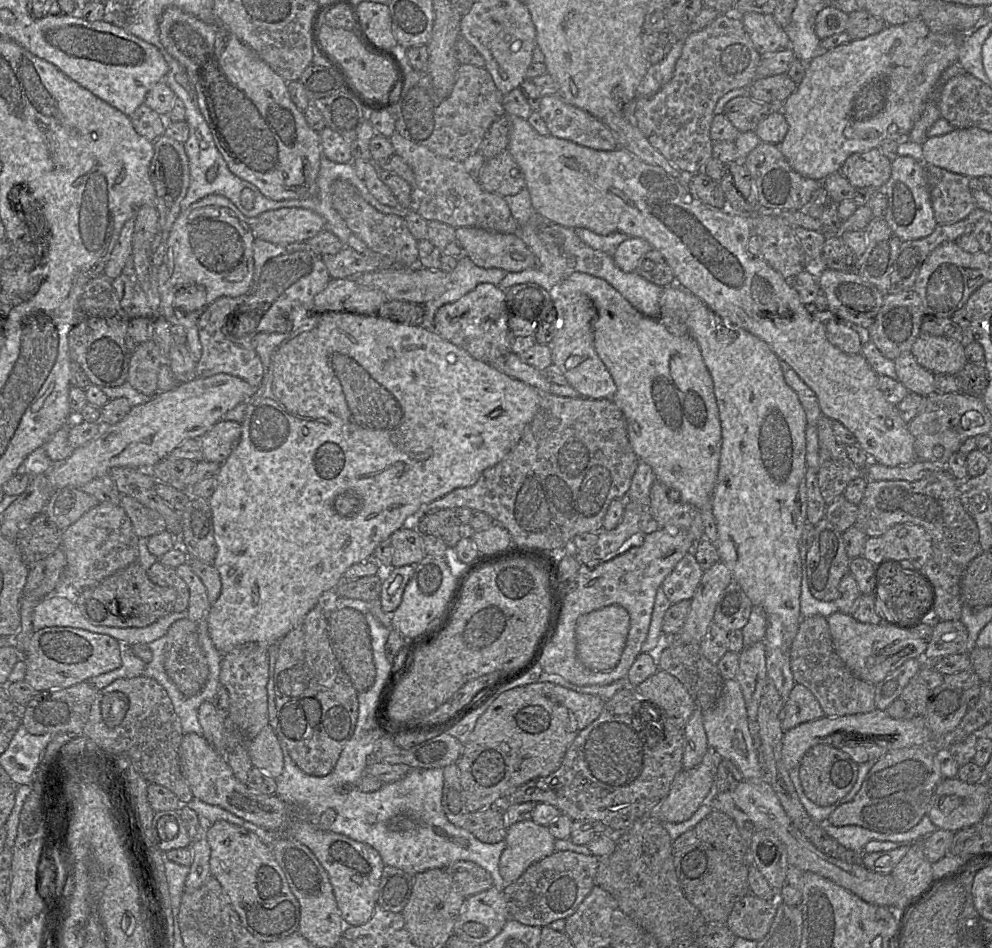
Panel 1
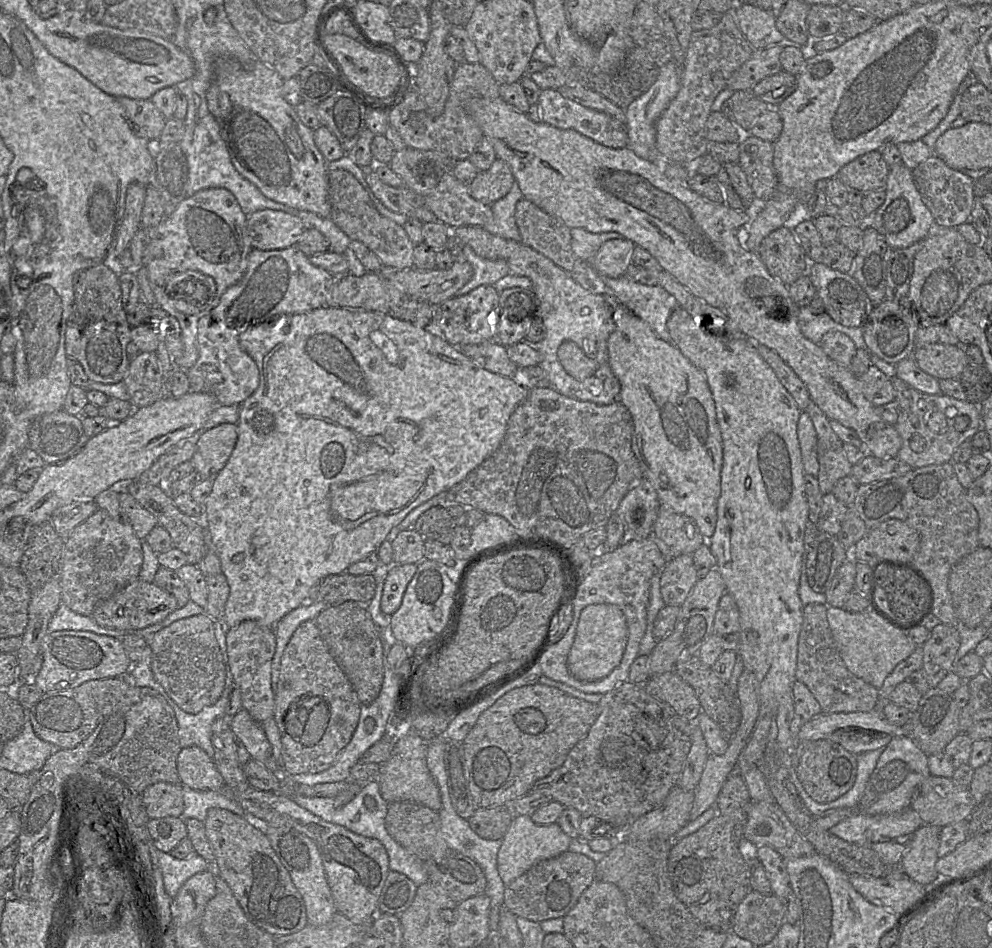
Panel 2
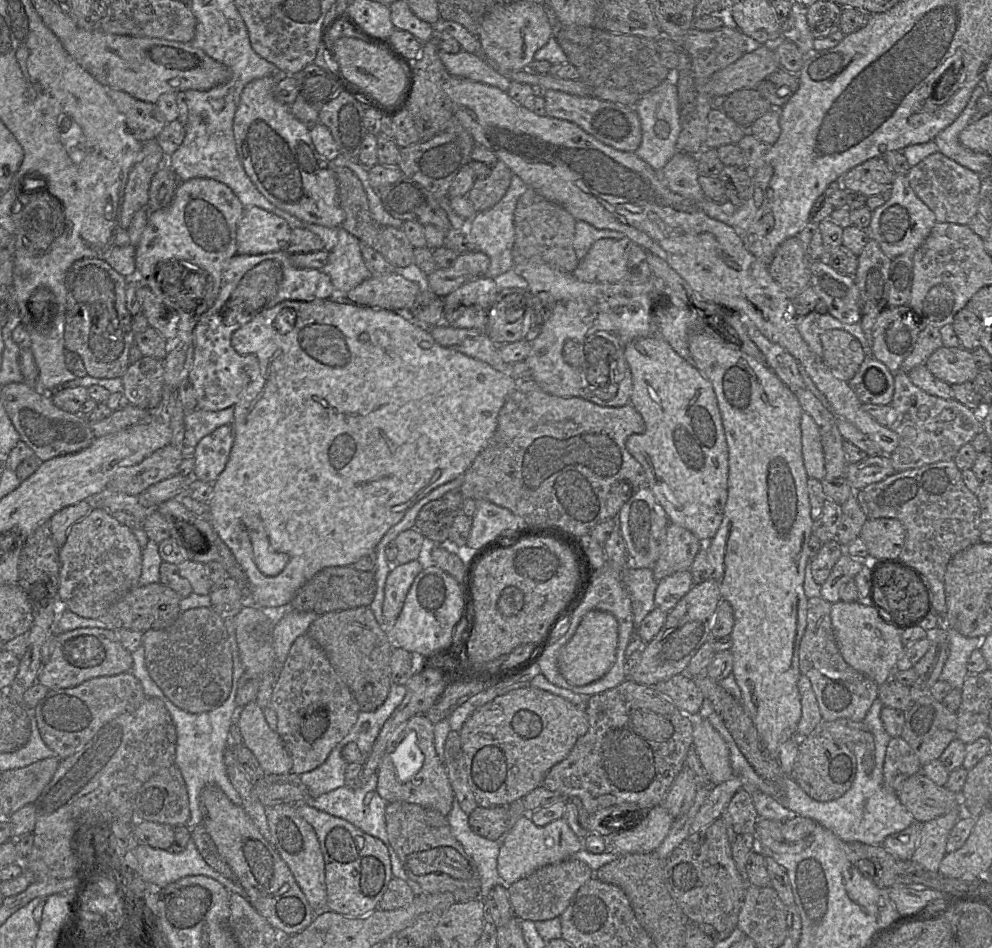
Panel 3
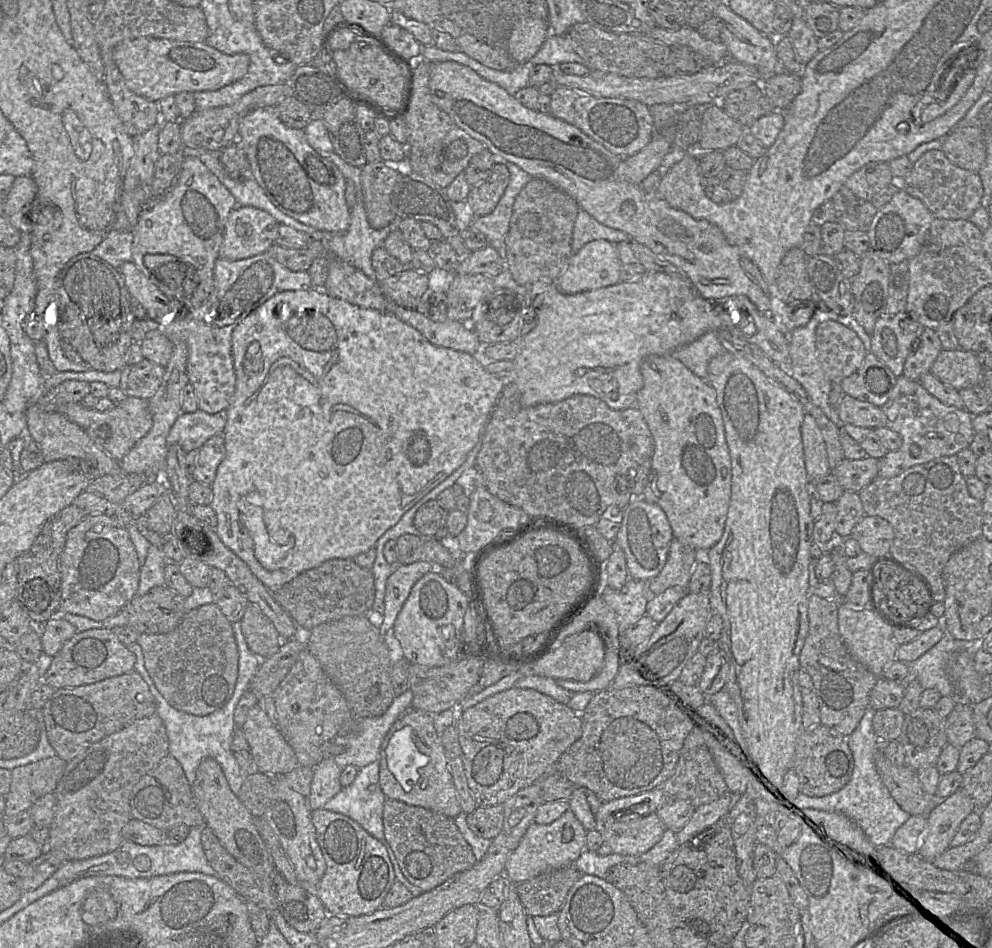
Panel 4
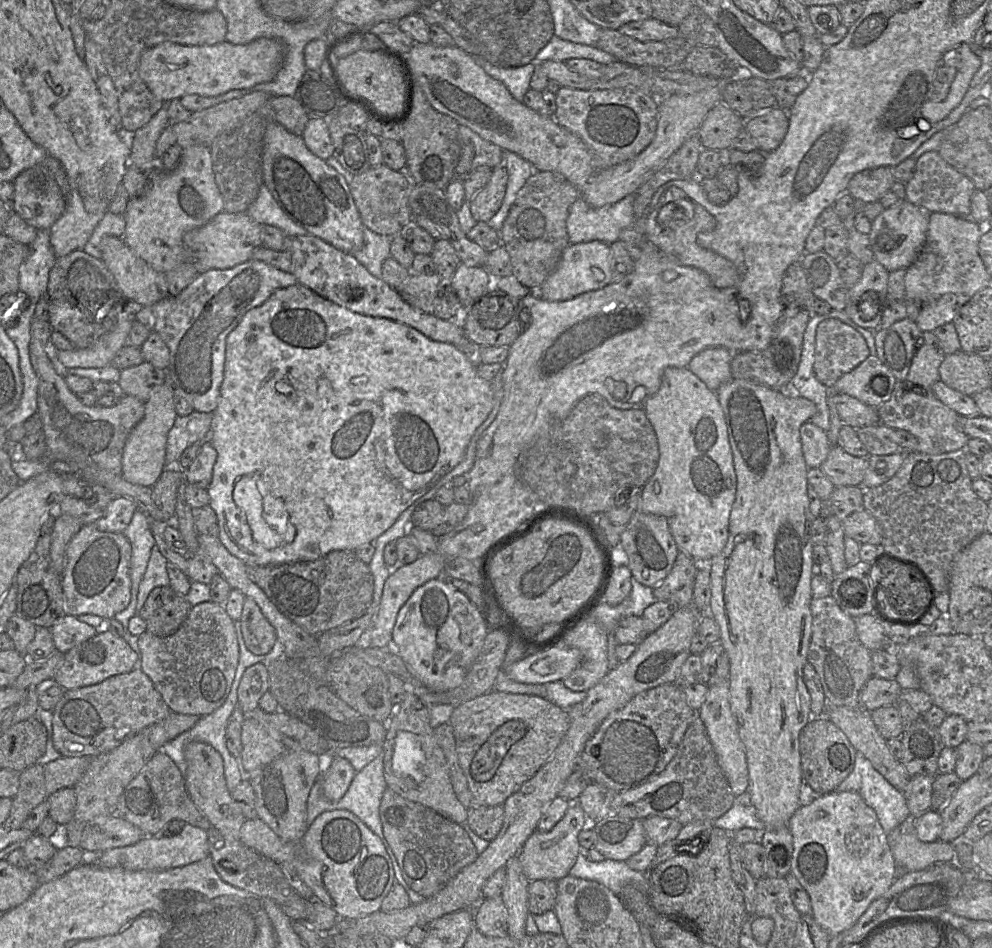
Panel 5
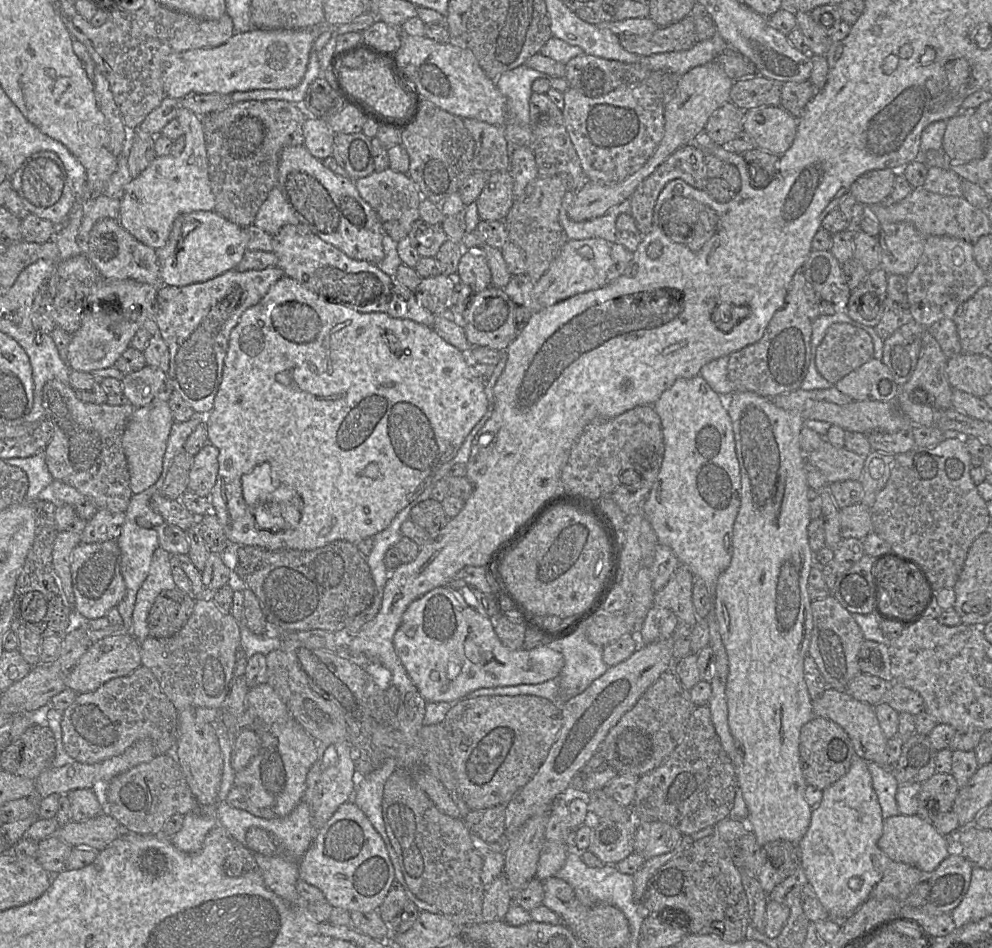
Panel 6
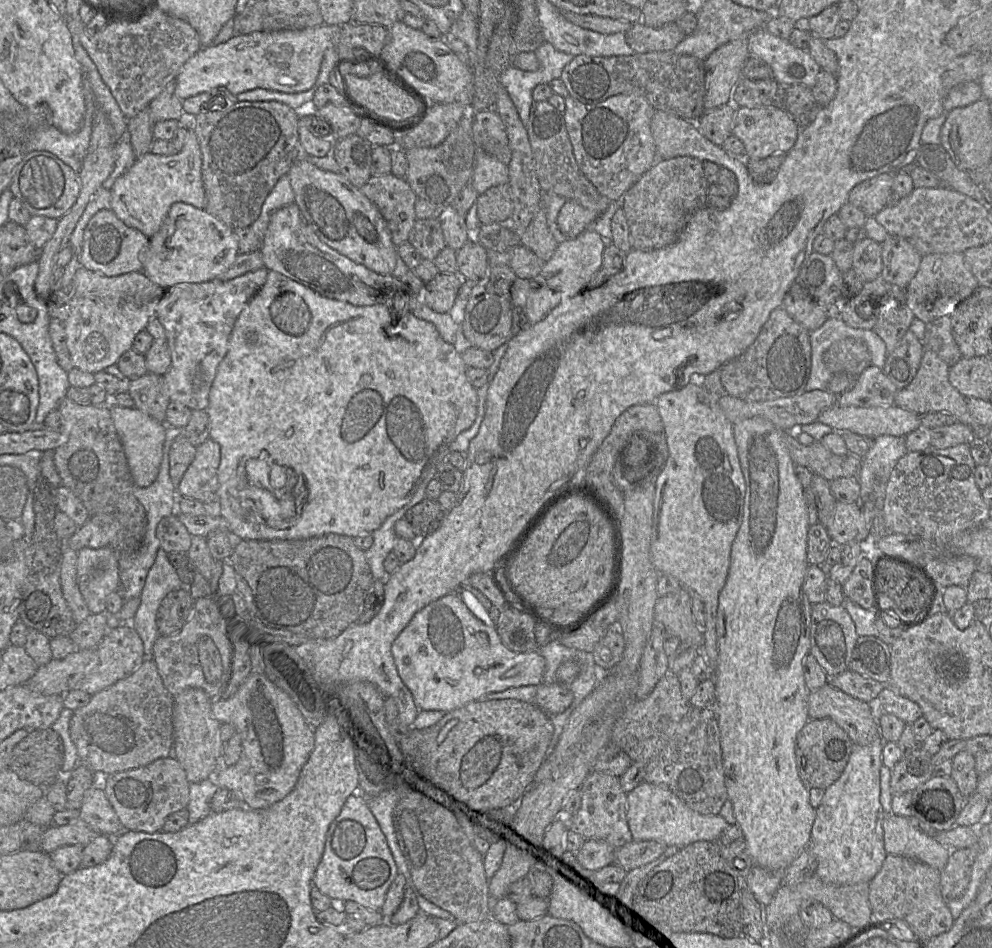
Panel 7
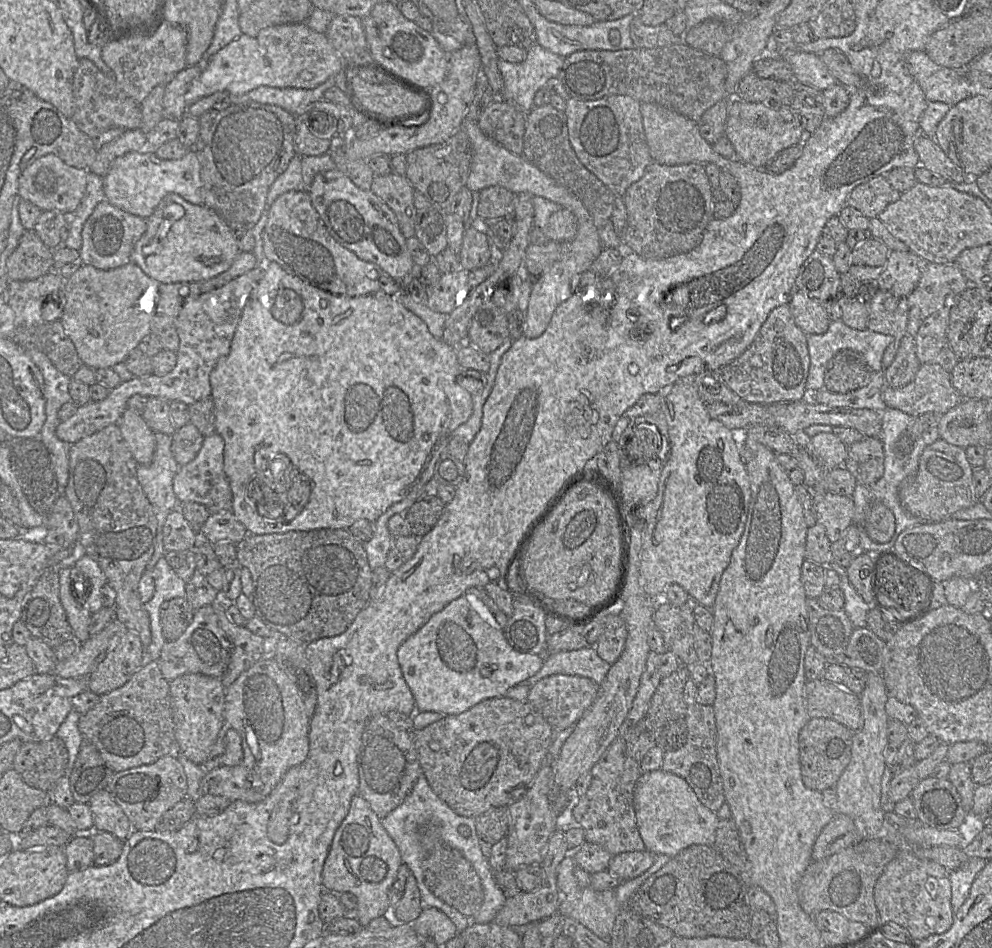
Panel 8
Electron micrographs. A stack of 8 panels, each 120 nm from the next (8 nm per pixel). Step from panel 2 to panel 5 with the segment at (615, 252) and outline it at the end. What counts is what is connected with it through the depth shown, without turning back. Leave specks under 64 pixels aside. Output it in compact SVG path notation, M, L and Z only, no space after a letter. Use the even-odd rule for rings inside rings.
M602 241L569 244L563 251L554 271L538 288L538 295L547 301L564 301L601 289L612 283L612 252L610 245Z

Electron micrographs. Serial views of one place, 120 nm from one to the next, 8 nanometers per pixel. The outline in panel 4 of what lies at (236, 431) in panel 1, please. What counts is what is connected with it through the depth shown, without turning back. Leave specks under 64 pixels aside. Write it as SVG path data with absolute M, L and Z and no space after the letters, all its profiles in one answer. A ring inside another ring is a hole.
M222 434L208 439L199 449L195 460L195 469L190 476L192 481L211 485L216 471L225 456L225 443Z

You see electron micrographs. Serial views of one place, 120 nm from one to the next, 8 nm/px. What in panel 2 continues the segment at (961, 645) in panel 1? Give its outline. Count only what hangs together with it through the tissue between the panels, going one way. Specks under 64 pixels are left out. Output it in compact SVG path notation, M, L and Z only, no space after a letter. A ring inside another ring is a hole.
M939 623L932 630L922 648L922 670L926 674L929 688L952 671L955 656L960 647L960 635L953 625Z

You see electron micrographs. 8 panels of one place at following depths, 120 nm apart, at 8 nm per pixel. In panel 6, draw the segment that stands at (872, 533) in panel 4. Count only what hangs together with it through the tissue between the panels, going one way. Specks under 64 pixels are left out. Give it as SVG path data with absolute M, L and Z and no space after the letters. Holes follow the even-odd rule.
M861 503L839 509L839 522L842 539L863 540L873 531L870 510Z

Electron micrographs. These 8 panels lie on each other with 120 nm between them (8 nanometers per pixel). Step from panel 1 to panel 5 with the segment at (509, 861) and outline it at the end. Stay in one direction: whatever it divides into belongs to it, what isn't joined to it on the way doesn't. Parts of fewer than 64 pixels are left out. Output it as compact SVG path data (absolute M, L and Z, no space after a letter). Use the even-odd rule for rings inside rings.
M572 802L563 818L548 832L536 830L524 843L518 858L523 872L529 881L559 880L569 875L578 855L582 852L578 835L582 829L589 825L583 809L577 802Z

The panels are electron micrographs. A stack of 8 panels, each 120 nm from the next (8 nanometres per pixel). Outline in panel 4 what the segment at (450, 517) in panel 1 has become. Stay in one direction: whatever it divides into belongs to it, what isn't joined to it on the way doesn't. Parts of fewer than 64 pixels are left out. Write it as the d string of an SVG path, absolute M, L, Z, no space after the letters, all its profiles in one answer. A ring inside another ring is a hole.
M436 499L423 504L414 516L413 526L424 539L442 540L448 535L449 511L443 509Z

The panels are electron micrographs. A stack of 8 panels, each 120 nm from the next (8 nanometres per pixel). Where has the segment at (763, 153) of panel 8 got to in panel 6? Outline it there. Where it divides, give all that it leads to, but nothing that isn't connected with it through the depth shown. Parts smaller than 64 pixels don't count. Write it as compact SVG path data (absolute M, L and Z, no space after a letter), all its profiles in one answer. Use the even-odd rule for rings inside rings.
M781 106L758 107L744 111L743 131L754 141L755 148L781 156L792 145L796 135L798 119Z

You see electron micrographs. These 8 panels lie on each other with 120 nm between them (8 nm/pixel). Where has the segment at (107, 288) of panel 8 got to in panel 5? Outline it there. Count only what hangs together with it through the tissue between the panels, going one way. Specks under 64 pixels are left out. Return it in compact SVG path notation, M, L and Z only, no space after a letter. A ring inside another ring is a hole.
M126 301L125 309L118 316L115 326L100 336L90 347L58 350L57 355L61 363L67 369L102 368L112 364L120 349L128 343L137 307L143 306Z

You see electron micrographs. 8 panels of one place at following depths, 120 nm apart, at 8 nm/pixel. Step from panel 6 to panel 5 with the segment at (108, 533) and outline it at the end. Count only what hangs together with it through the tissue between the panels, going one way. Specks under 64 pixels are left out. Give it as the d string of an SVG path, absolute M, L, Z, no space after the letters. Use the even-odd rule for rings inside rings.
M116 496L106 507L104 515L94 525L102 532L123 533L137 509L138 506L132 499Z

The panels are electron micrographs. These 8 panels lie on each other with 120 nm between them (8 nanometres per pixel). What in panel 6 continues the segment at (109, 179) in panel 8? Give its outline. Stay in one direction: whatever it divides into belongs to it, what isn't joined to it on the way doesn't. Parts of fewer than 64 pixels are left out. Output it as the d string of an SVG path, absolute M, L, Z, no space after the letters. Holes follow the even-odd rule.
M181 107L176 120L184 131L184 150L177 157L172 155L155 157L139 176L127 184L120 199L119 222L122 227L138 241L155 250L165 246L174 221L179 215L215 209L202 118Z

